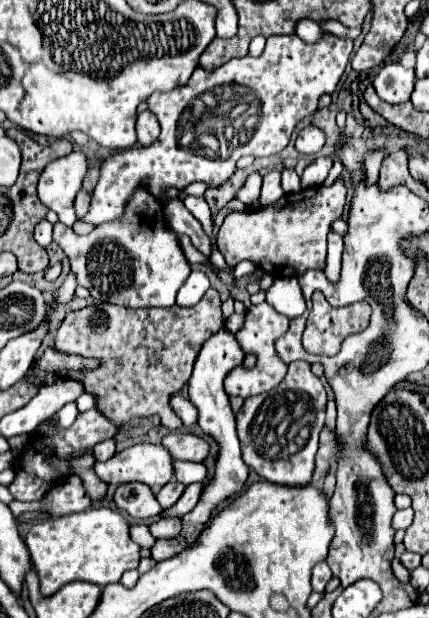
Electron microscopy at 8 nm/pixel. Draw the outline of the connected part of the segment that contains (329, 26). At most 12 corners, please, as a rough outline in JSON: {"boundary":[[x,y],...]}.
{"boundary":[[335,20],[321,22],[321,28],[341,38],[354,40],[361,28],[347,28]]}

